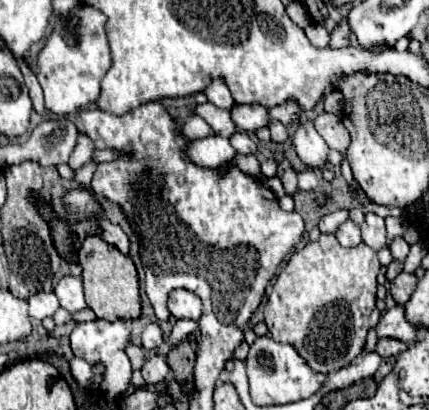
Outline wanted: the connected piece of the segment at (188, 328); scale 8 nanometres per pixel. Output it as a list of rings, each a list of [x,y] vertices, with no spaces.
[[[178,320],[174,324],[174,328],[172,328],[172,334],[168,338],[168,344],[170,346],[178,344],[178,340],[184,340],[188,334],[192,334],[196,330],[196,326],[198,326],[198,322],[194,322],[194,320]]]

